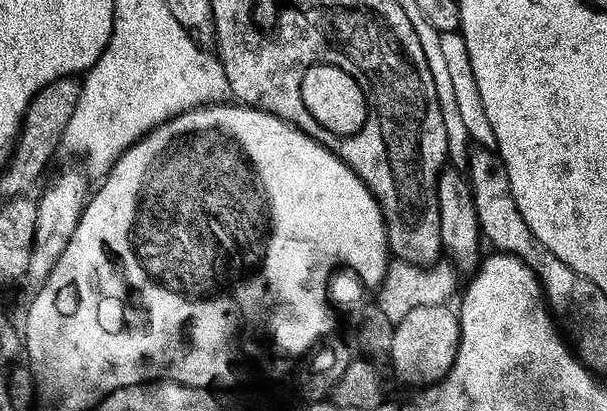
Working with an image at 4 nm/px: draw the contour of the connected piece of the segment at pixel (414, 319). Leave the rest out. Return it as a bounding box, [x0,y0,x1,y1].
[387,305,460,390]

